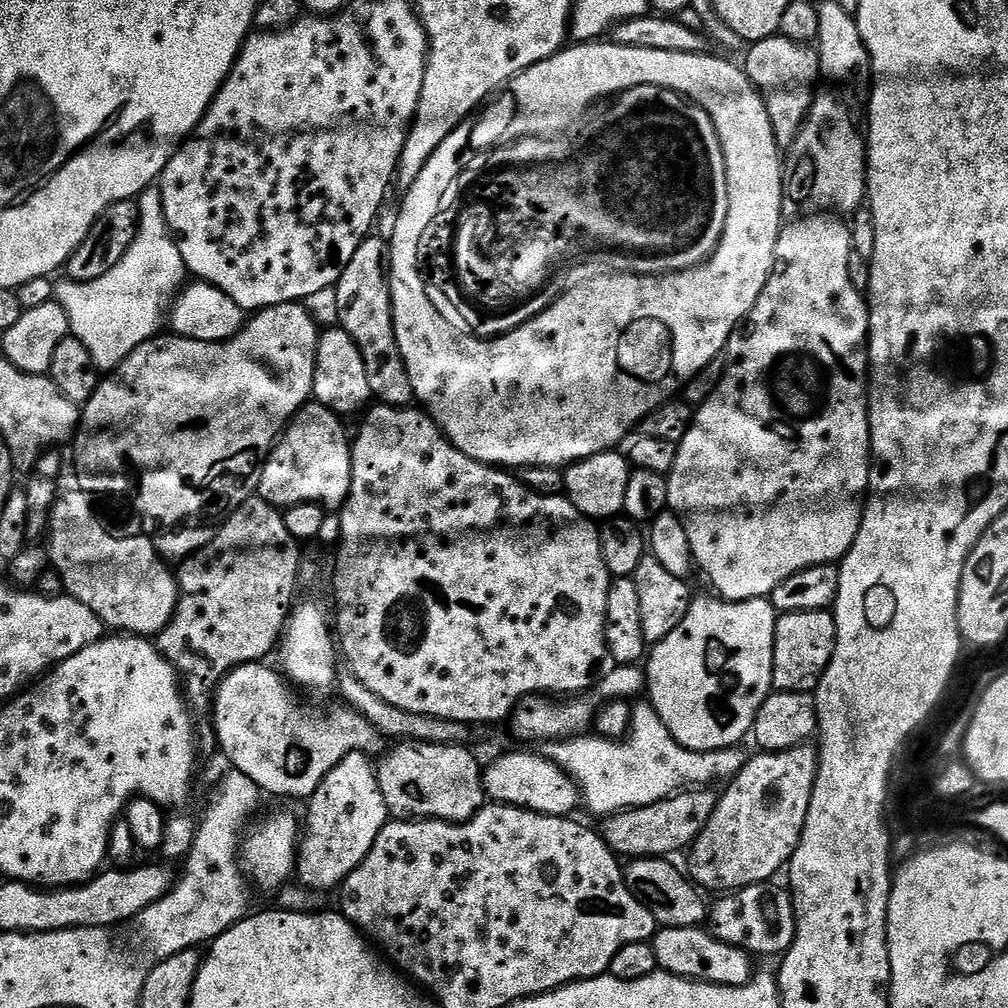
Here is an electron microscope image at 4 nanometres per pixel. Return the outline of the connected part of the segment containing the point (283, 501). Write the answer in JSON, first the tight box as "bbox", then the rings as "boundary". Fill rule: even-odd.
{"bbox":[258,402,352,510],"boundary":[[[309,402],[288,421],[288,427],[280,433],[276,445],[264,461],[263,468],[258,475],[260,486],[259,499],[273,504],[278,509],[289,508],[291,504],[314,502],[323,504],[325,509],[336,510],[343,505],[344,499],[350,490],[350,474],[352,473],[352,445],[350,436],[344,433],[341,417],[330,411],[325,404]]]}

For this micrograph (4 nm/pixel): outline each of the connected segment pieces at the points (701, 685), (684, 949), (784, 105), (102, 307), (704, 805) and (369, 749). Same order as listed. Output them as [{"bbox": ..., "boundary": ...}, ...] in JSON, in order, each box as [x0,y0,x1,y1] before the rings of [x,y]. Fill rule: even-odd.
[{"bbox":[646,595,778,752],"boundary":[[[697,595],[688,607],[686,618],[646,656],[647,703],[654,706],[658,718],[662,718],[662,726],[670,730],[672,737],[695,752],[737,747],[739,740],[751,733],[762,702],[773,691],[774,630],[778,613],[771,599],[725,600],[712,596]]]},{"bbox":[650,926,754,986],"boundary":[[[700,926],[694,928],[661,927],[650,943],[654,950],[657,969],[687,980],[700,980],[704,984],[742,986],[748,983],[754,975],[753,957],[743,947],[722,942],[717,936],[713,936],[711,931]]]},{"bbox":[744,34,821,150],"boundary":[[[777,34],[765,40],[755,41],[747,49],[744,58],[744,73],[764,97],[766,114],[770,116],[770,126],[774,130],[776,143],[786,150],[794,142],[798,130],[804,125],[808,111],[812,109],[812,101],[818,92],[816,80],[821,79],[820,56],[815,47],[799,44]]]},{"bbox":[54,187,189,374],"boundary":[[[159,187],[147,188],[138,197],[140,221],[130,250],[114,270],[106,270],[94,282],[76,282],[67,278],[55,281],[54,298],[66,310],[71,335],[77,336],[90,350],[94,366],[102,374],[112,372],[140,344],[145,344],[165,327],[166,317],[185,287],[189,270],[184,265],[176,240],[168,229],[162,210]]]},{"bbox":[602,788,718,858],"boundary":[[[710,788],[682,790],[669,797],[664,797],[657,803],[652,803],[650,806],[624,809],[621,812],[613,813],[603,821],[603,824],[605,823],[604,828],[602,827],[603,838],[611,851],[624,858],[654,855],[670,856],[679,848],[681,850],[687,849],[696,840],[698,833],[702,831],[710,818],[710,814],[713,813],[718,796],[712,790]]]},{"bbox":[212,662,382,798],"boundary":[[[264,662],[243,664],[224,677],[216,688],[212,701],[212,724],[216,728],[216,743],[219,751],[231,767],[242,770],[260,787],[261,793],[272,796],[301,796],[307,798],[324,781],[324,776],[342,762],[351,752],[376,754],[382,743],[380,731],[366,718],[347,706],[339,706],[333,712],[315,712],[308,704],[296,697],[297,689],[279,671]]]}]

